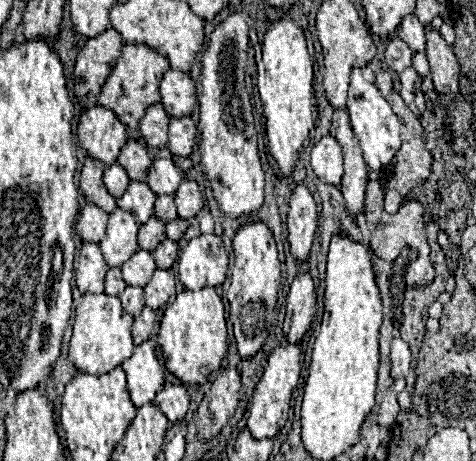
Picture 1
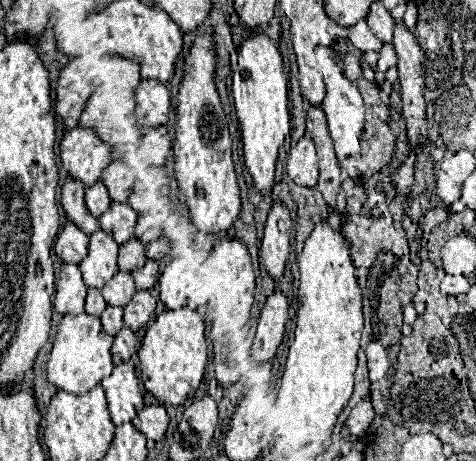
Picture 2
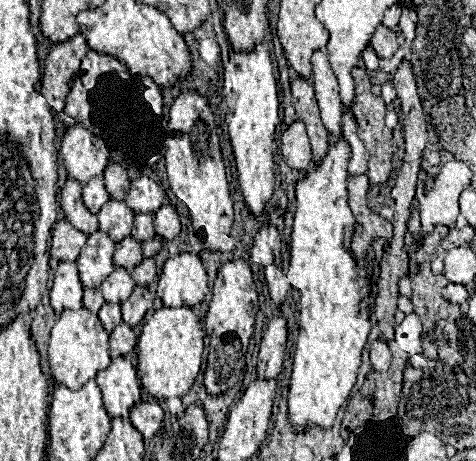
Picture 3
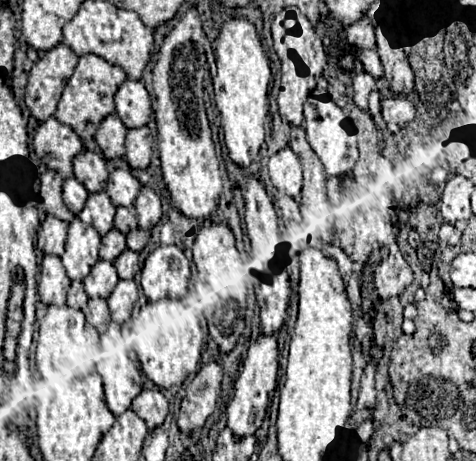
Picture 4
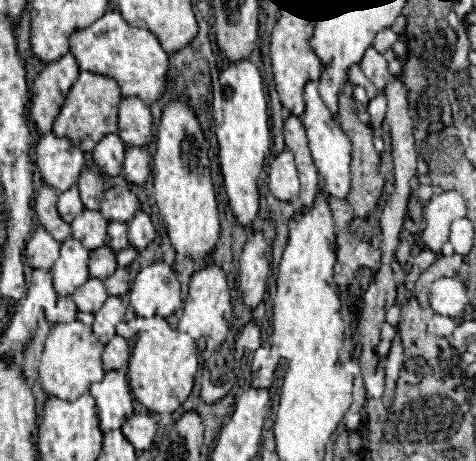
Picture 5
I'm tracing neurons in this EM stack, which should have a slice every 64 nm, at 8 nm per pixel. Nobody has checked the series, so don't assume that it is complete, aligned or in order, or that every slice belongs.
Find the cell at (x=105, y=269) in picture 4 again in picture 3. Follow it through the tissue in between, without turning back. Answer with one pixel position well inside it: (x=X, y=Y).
(x=120, y=285)

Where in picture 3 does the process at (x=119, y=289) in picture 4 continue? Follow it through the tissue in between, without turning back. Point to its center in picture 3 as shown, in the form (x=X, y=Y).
(x=133, y=310)

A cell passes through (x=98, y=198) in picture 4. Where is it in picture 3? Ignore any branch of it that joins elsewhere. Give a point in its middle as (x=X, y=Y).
(x=115, y=218)

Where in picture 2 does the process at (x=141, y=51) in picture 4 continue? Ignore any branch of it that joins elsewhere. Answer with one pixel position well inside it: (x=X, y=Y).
(x=146, y=35)

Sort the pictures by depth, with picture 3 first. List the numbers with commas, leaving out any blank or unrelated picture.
3, 5, 2, 1, 4

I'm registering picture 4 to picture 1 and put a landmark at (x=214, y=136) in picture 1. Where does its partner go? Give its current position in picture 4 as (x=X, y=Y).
(x=171, y=150)

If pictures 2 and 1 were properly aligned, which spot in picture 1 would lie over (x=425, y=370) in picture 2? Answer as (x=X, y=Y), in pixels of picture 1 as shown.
(x=451, y=364)

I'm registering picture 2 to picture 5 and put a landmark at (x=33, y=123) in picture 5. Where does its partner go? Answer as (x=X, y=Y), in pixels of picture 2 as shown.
(x=58, y=122)

